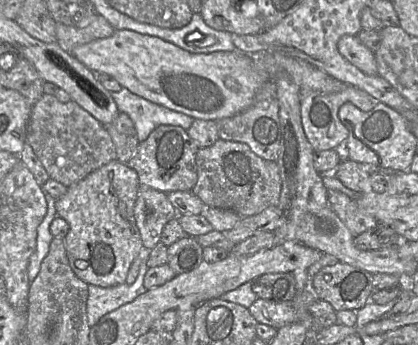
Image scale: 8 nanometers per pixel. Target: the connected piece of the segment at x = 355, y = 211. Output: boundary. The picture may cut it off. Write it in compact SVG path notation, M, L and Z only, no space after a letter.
M338 190L327 191L329 205L354 237L377 225L378 221L373 216L363 213L358 208L355 199Z

